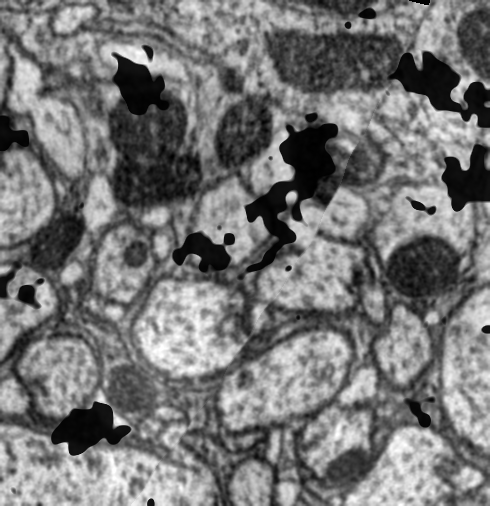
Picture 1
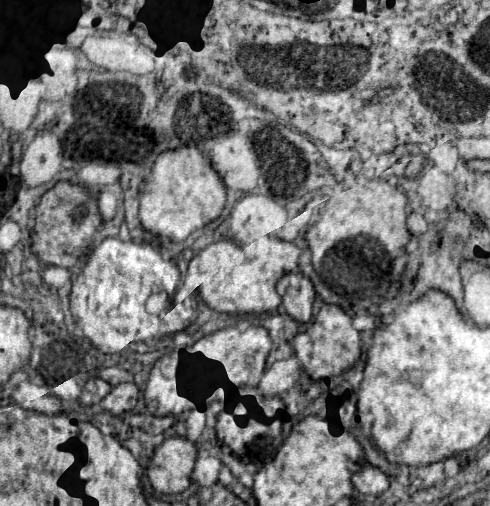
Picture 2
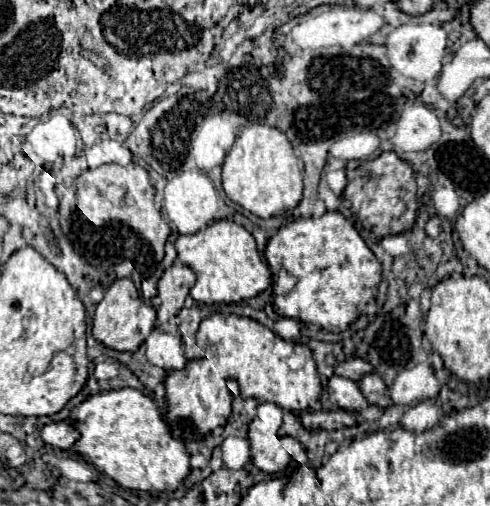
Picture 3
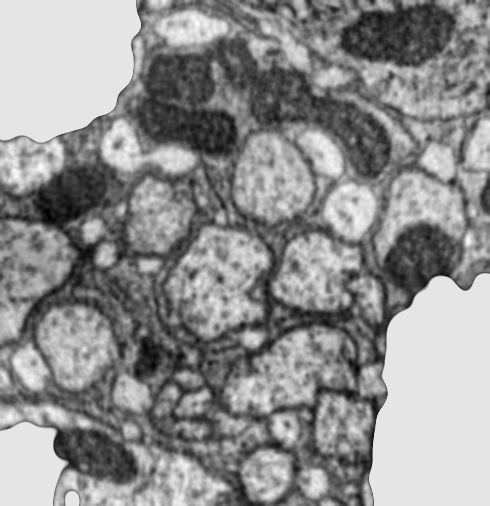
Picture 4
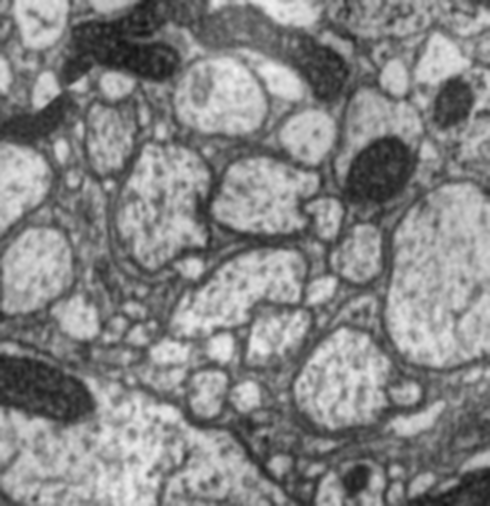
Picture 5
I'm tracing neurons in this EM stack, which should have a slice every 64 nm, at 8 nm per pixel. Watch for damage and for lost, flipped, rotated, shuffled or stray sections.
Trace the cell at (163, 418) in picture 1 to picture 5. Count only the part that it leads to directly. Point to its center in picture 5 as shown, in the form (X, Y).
(136, 310)

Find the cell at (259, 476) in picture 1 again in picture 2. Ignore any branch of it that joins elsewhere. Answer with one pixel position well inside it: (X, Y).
(170, 471)

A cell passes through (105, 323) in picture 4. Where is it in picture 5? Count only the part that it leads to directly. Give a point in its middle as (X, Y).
(38, 264)

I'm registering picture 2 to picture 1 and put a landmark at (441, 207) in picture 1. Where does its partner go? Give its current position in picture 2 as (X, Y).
(371, 206)

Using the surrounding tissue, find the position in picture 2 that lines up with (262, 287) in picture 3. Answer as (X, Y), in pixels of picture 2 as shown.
(205, 298)

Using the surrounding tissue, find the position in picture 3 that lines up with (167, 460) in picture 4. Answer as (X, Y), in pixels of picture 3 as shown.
(370, 449)

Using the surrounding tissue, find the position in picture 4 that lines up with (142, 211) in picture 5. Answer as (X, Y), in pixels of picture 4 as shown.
(200, 284)

